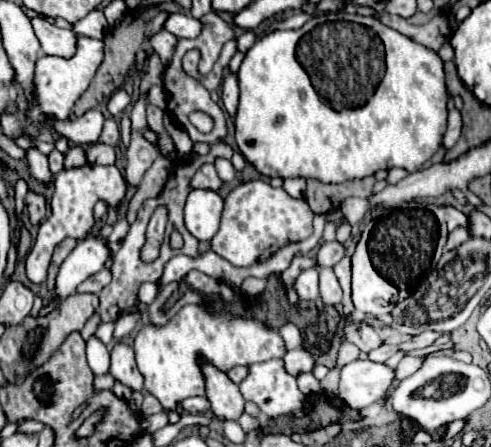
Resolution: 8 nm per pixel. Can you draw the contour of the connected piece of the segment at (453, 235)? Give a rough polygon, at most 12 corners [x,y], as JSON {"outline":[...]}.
{"outline":[[457,227],[449,233],[445,249],[457,249],[461,241],[469,237],[465,227]]}

